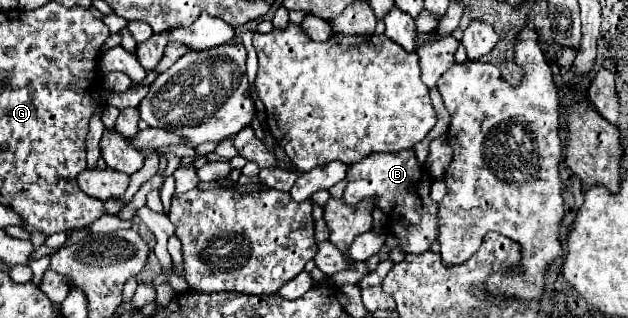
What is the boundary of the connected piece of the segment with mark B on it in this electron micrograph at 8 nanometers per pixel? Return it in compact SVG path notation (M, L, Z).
M415 151L399 153L375 153L347 171L347 187L343 191L343 201L357 207L363 199L375 199L375 207L381 209L387 219L387 247L401 249L403 253L421 255L429 251L439 237L439 205L431 199L431 175L417 161Z

